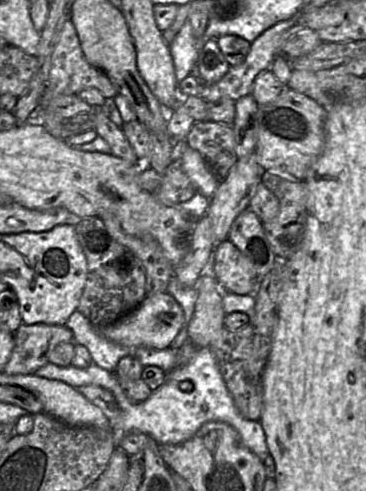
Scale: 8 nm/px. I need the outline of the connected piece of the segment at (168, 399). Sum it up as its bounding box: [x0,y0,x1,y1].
[35,347,269,462]

